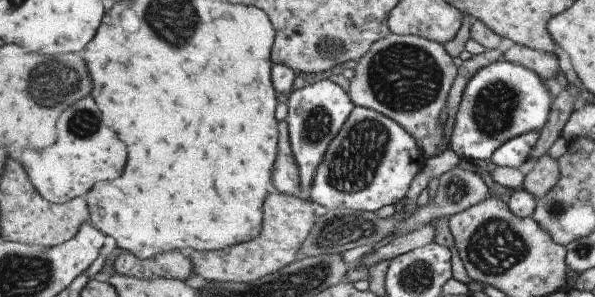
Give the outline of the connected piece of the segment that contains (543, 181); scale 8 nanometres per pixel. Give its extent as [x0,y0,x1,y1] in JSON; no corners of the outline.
[520,154,560,200]

